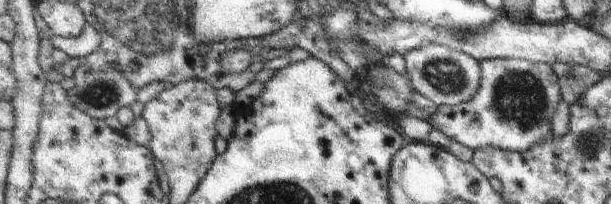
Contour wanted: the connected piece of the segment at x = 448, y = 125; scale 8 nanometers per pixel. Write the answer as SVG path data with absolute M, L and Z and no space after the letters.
M490 59L480 62L481 88L471 102L439 106L437 114L427 114L424 124L441 130L452 141L471 150L489 146L509 152L523 152L540 145L550 136L553 114L563 101L562 86L548 63L526 59Z

